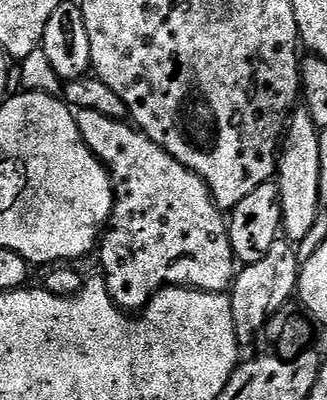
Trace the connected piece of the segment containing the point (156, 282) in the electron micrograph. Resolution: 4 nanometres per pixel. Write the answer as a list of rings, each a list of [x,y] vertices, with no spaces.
[[[75,109],[74,114],[77,131],[81,131],[81,139],[85,139],[85,147],[89,147],[89,151],[93,151],[93,155],[97,160],[107,168],[107,172],[111,175],[111,185],[115,189],[113,211],[101,234],[101,240],[98,242],[97,258],[99,257],[100,263],[103,264],[101,276],[107,282],[107,290],[116,305],[124,311],[142,311],[147,308],[147,304],[151,301],[154,293],[168,287],[186,287],[189,289],[204,289],[210,293],[227,293],[231,288],[231,282],[235,279],[237,262],[231,240],[227,234],[227,221],[225,220],[224,210],[215,206],[215,201],[212,199],[206,183],[193,171],[189,171],[189,167],[177,163],[177,159],[173,159],[173,155],[169,155],[169,151],[165,151],[157,143],[153,143],[153,139],[149,139],[149,135],[145,135],[134,124],[118,117],[101,115],[98,111]]]

